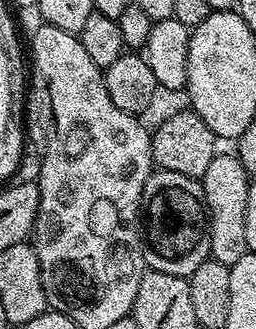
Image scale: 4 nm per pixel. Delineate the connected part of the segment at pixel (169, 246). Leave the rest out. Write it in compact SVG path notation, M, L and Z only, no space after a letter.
M162 170L152 171L151 177L143 187L141 235L143 262L150 271L189 278L193 270L197 270L197 266L201 266L201 262L205 262L211 254L211 219L207 217L207 203L202 183L194 176Z

